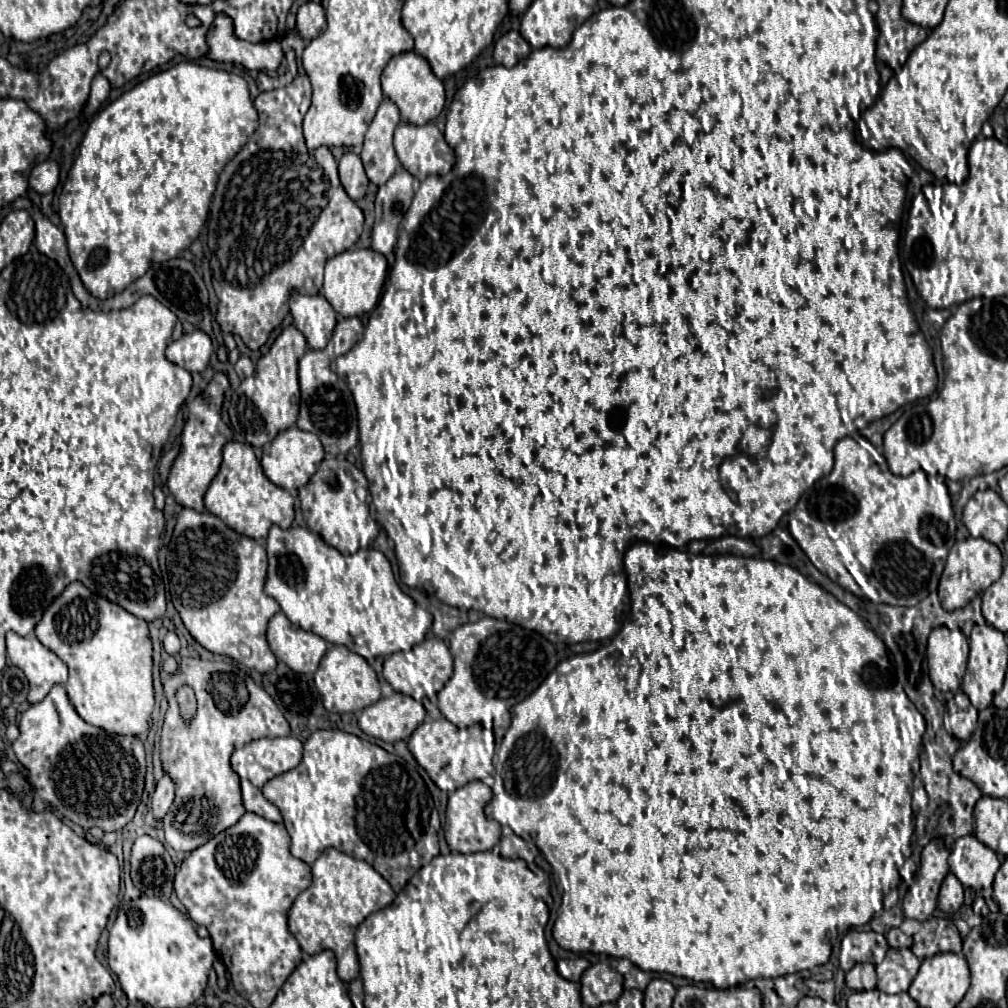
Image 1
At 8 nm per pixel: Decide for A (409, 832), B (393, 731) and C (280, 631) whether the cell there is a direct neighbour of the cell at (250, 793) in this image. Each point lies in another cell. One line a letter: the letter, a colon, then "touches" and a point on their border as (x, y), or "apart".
A: touches (273, 804)
B: apart
C: apart

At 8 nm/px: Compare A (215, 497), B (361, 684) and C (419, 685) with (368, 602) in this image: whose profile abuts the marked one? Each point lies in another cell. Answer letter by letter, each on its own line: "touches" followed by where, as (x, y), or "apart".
A: touches (279, 527)
B: touches (340, 645)
C: touches (408, 649)

